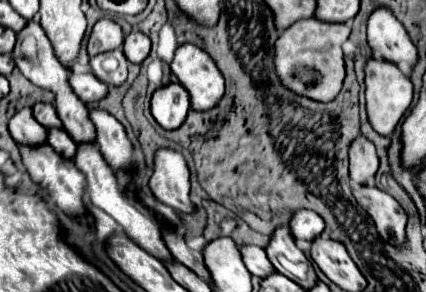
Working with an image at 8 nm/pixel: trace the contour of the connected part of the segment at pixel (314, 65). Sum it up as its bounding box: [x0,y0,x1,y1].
[276,18,350,102]

